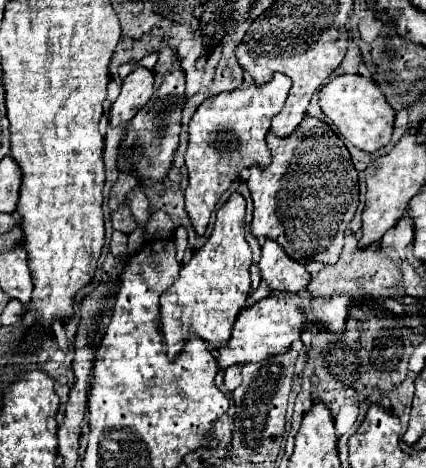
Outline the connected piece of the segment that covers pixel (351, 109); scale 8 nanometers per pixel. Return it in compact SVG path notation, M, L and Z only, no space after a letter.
M341 74L321 88L319 106L325 116L337 126L339 134L343 134L359 150L377 152L379 148L389 144L393 134L395 110L389 106L385 94L373 80L361 74Z

